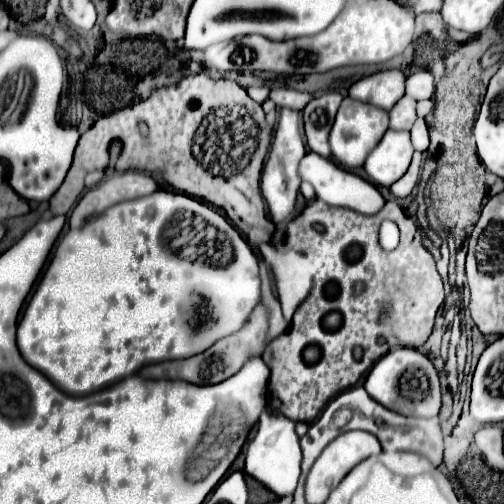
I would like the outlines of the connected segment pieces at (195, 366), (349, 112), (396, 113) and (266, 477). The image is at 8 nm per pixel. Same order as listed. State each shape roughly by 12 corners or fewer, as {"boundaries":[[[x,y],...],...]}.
{"boundaries":[[[268,308],[196,356],[144,366],[144,378],[218,384],[262,356]],[[344,98],[332,158],[362,166],[388,130],[388,112]],[[404,96],[390,110],[392,130],[410,130],[416,100]],[[260,416],[244,470],[280,498],[294,494],[302,450],[294,420]]]}

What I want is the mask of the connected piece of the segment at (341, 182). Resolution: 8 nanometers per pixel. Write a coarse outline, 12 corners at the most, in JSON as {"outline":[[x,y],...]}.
{"outline":[[310,151],[298,172],[331,206],[374,216],[374,184]]}

